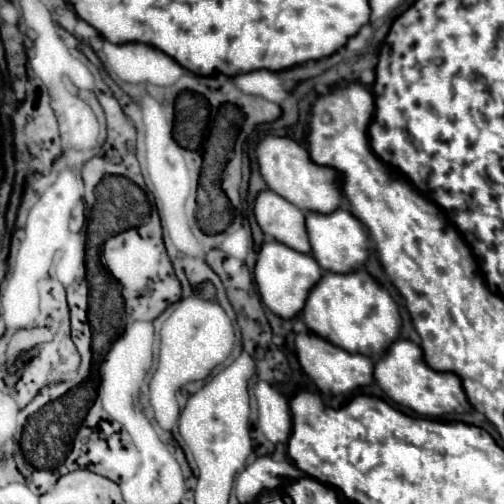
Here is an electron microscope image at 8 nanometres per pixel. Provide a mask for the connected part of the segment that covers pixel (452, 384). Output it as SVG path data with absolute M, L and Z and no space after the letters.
M397 340L387 348L383 358L375 364L375 380L391 400L405 408L411 408L421 416L437 418L443 414L465 414L473 410L465 396L461 378L453 372L437 372L429 368L421 346L409 340Z

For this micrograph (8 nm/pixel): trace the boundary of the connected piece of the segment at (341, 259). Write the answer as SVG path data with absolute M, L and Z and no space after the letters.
M335 210L331 214L307 214L307 232L311 240L311 256L323 270L329 272L353 272L353 268L365 268L369 250L367 250L367 232L363 224L349 210Z

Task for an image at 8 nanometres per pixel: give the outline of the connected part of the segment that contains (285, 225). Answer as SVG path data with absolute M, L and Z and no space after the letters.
M265 190L257 196L255 218L267 236L301 254L309 254L309 240L305 240L305 214L291 202Z

